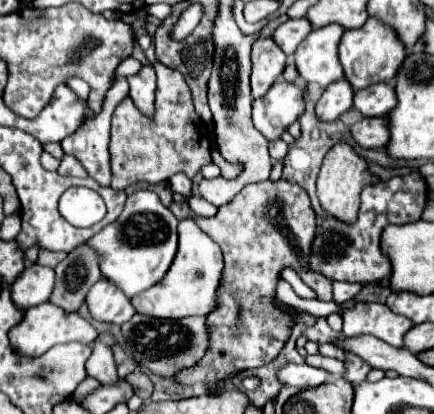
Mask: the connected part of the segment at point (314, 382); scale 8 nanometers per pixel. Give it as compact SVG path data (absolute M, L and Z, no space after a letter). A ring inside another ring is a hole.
M287 364L285 368L279 370L279 380L287 386L297 386L297 388L313 388L329 382L329 372L321 368L313 368L307 364Z

